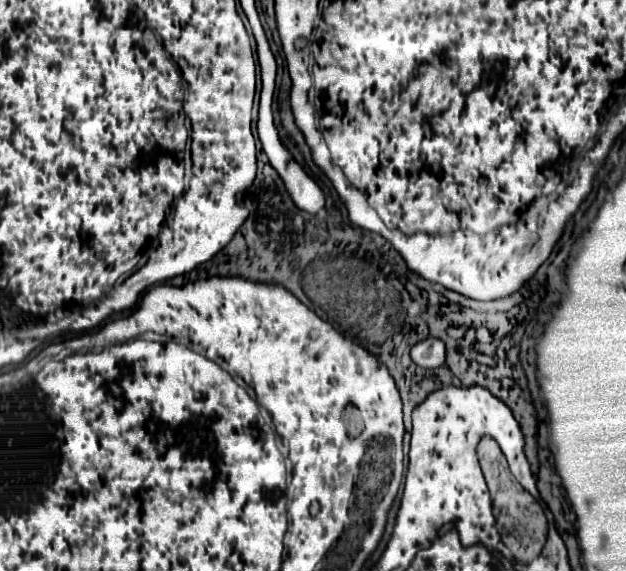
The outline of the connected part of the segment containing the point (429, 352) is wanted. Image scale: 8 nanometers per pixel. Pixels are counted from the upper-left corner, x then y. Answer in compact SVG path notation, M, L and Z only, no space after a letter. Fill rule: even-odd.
M424 338L416 342L410 350L410 358L414 364L422 368L438 368L446 362L446 352L444 352L444 342L438 338Z

